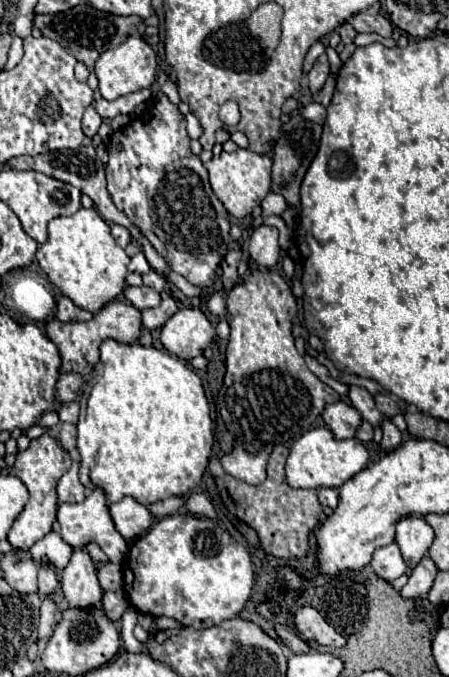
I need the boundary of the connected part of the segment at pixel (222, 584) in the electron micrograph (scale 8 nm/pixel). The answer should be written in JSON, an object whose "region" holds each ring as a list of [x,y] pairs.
{"region":[[[170,515],[160,519],[144,537],[136,539],[124,563],[124,591],[134,609],[152,617],[172,617],[194,629],[208,629],[224,619],[236,617],[252,595],[254,569],[246,547],[230,537],[208,517]]]}

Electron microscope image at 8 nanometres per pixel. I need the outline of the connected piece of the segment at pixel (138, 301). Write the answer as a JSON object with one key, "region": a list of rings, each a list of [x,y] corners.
{"region":[[[126,285],[124,289],[124,297],[136,307],[136,309],[148,309],[148,307],[158,307],[160,305],[160,295],[150,289],[150,287],[130,287]]]}

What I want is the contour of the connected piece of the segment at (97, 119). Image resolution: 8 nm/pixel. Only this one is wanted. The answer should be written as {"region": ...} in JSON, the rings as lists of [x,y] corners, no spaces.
{"region":[[[90,105],[84,111],[84,119],[82,119],[82,131],[86,137],[94,137],[98,133],[98,127],[102,125],[102,117],[96,113],[96,109]]]}

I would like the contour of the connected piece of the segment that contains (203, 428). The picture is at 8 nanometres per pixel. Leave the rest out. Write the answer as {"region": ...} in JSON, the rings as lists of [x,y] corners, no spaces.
{"region":[[[106,339],[100,345],[100,361],[92,371],[92,379],[88,383],[94,383],[86,401],[86,413],[82,417],[82,421],[78,423],[78,451],[80,451],[80,481],[85,487],[100,487],[106,493],[108,503],[116,503],[130,495],[136,501],[140,501],[142,505],[152,505],[156,501],[162,501],[166,497],[186,497],[190,495],[198,483],[202,481],[202,475],[206,471],[210,453],[212,453],[212,443],[214,443],[214,435],[212,435],[212,419],[210,419],[210,409],[208,409],[208,401],[204,395],[204,387],[200,377],[178,357],[158,351],[154,347],[144,347],[140,343],[132,343],[132,345],[122,345],[114,339]]]}

